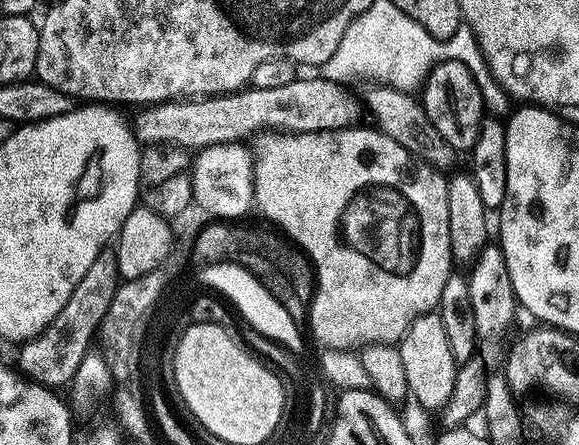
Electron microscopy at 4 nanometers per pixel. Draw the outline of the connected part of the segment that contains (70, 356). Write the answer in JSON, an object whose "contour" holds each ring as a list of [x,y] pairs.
{"contour":[[[110,251],[100,252],[97,262],[89,266],[89,271],[81,282],[77,282],[77,290],[69,294],[69,302],[61,306],[61,314],[49,322],[49,326],[39,336],[26,341],[19,352],[17,368],[27,380],[43,384],[52,390],[62,389],[62,384],[70,385],[77,374],[81,360],[85,358],[92,347],[91,339],[96,339],[97,333],[103,327],[109,306],[113,302],[113,294],[120,279],[119,266]]]}

